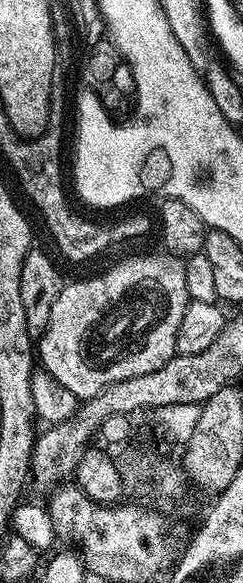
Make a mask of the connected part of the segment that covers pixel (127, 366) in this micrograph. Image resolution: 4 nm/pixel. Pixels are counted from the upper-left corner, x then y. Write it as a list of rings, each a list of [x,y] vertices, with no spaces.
[[[159,253],[140,259],[138,266],[125,266],[118,262],[111,270],[95,278],[86,278],[83,282],[67,281],[60,296],[56,296],[56,304],[52,304],[52,320],[48,320],[48,328],[36,342],[36,358],[41,369],[79,400],[96,396],[114,382],[144,376],[144,372],[156,372],[174,357],[177,332],[190,302],[188,288],[184,284],[186,268],[181,257]]]

